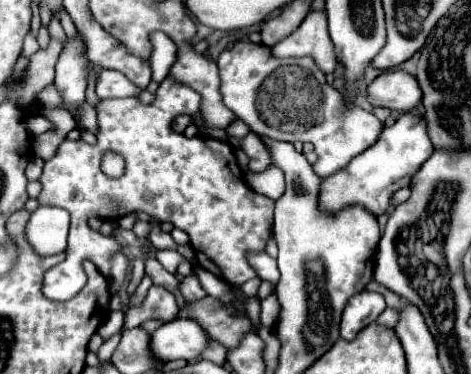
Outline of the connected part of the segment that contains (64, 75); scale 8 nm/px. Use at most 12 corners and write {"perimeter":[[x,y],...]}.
{"perimeter":[[77,32],[65,40],[55,86],[65,104],[85,100],[87,44]]}

